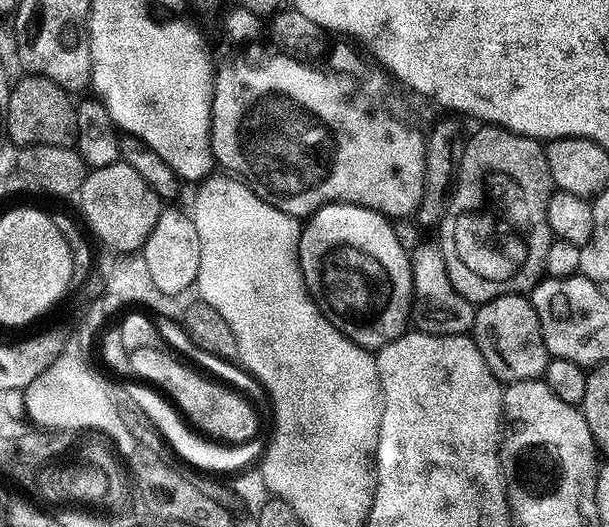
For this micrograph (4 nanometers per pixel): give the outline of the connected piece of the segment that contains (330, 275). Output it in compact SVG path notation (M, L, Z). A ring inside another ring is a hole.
M325 205L304 222L299 239L299 263L305 286L319 311L323 311L326 319L360 349L382 349L406 332L411 321L413 299L411 263L409 253L399 247L399 239L395 239L390 218L358 205Z

